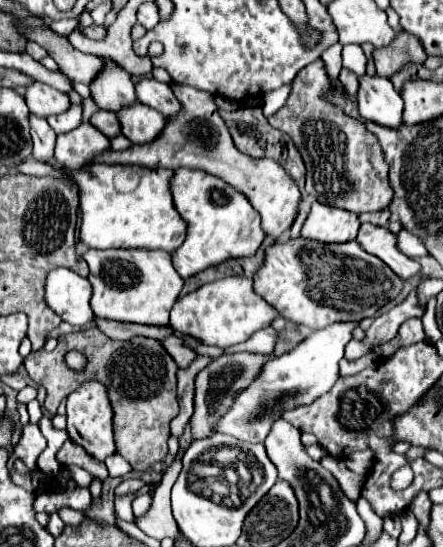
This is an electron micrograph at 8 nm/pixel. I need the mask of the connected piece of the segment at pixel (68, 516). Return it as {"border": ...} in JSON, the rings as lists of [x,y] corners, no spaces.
{"border":[[[60,508],[58,514],[64,520],[64,524],[72,524],[72,526],[78,526],[84,520],[84,514],[78,510],[72,510],[72,508]]]}

